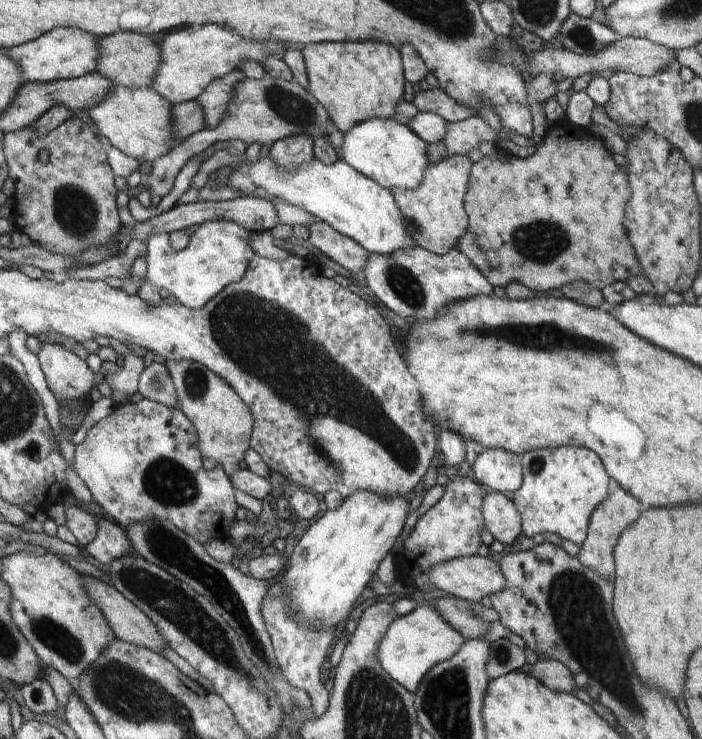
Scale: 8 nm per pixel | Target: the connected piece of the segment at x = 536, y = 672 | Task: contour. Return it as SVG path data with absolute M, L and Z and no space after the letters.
M540 659L533 664L530 675L552 690L571 693L577 689L574 677L567 666L552 659Z

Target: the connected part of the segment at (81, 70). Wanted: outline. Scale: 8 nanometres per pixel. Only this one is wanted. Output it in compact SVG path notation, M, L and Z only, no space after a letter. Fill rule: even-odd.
M58 27L33 41L9 48L7 55L19 66L23 82L52 82L80 78L98 72L99 40L93 34L72 27Z

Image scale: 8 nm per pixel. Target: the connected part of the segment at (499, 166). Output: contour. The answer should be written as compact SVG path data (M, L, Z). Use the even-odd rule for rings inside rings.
M568 122L568 124L560 125L558 128L552 127L549 132L546 132L544 140L540 142L538 150L532 156L527 158L516 157L504 148L496 146L493 155L483 157L477 163L472 163L469 188L464 201L469 226L466 234L457 243L456 248L472 261L472 264L488 279L488 282L494 288L496 286L505 288L510 283L520 283L524 284L526 288L530 288L530 290L536 290L536 292L550 292L554 288L562 288L574 281L591 284L598 290L610 285L614 287L615 283L627 284L626 282L630 276L644 276L624 226L625 208L630 197L631 186L627 174L612 159L611 152L607 151L603 142L599 141L592 132L582 130L582 128L574 128Z

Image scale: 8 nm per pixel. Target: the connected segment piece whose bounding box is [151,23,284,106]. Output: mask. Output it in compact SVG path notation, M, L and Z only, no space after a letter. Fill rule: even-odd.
M212 23L170 31L158 46L161 62L151 88L174 106L184 101L196 101L213 80L240 69L243 61L263 63L268 57L282 59L284 54L278 41L246 40L238 33Z

